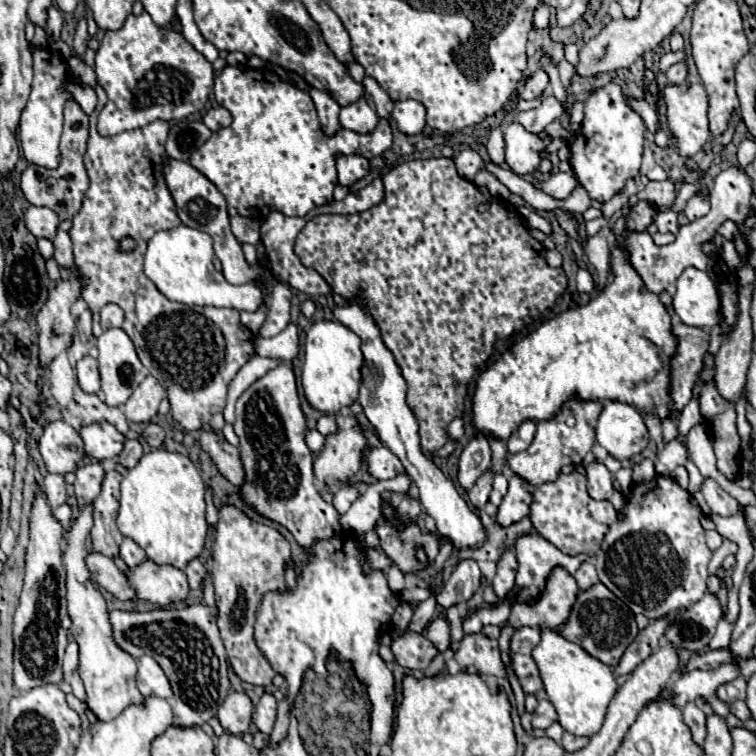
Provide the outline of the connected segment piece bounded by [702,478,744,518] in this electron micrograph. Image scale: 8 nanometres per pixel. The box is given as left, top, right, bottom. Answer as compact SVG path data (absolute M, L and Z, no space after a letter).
M706 478L704 484L702 484L702 494L710 506L710 510L714 514L720 514L720 516L734 516L738 512L744 514L744 506L738 504L736 498L732 498L728 492L724 492L714 480Z

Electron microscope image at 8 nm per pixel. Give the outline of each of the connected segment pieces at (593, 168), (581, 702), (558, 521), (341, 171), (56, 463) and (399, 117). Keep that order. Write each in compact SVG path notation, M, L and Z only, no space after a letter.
M610 82L602 90L592 92L586 100L586 116L580 128L584 148L570 150L570 164L578 182L588 190L592 200L608 202L624 188L626 178L634 178L640 172L646 126L628 104L628 98L630 96L624 94L616 82Z
M544 628L540 644L532 650L532 658L540 670L544 690L548 700L558 712L560 726L574 736L592 736L600 730L606 708L618 688L612 668L602 664L598 658L592 658L580 644L568 642L556 630Z
M580 472L558 474L556 480L540 484L532 490L530 520L534 530L560 552L568 556L588 554L590 558L600 548L600 542L610 524L616 522L616 510L610 500L594 500L586 492L586 476Z
M350 154L350 156L340 156L336 160L336 168L338 168L338 182L342 186L352 186L356 180L368 174L370 162L364 156Z
M56 420L44 428L40 438L40 454L48 472L74 472L84 458L84 442L80 434L66 422Z
M416 100L394 102L392 118L396 120L400 132L414 136L414 134L420 134L426 126L426 108Z

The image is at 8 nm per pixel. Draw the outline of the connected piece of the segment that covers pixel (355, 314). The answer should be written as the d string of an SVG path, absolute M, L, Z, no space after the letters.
M350 300L346 308L334 308L336 320L340 320L344 326L348 326L352 332L356 332L362 340L362 354L364 354L364 366L362 366L362 386L360 386L360 398L358 402L364 408L366 418L372 422L372 426L378 430L380 440L384 446L388 446L404 464L406 474L418 484L422 508L426 514L430 514L436 520L438 532L448 538L458 550L464 548L480 548L484 546L488 532L478 518L476 512L468 508L468 504L460 498L456 492L452 480L448 480L440 468L434 466L434 462L420 450L420 436L418 436L418 424L412 414L412 410L406 404L406 382L400 374L400 368L396 366L390 350L384 346L380 338L378 326L372 322L372 318L364 312L358 300Z

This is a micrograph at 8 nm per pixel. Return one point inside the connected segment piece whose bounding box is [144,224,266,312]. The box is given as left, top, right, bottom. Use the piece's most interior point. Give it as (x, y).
(180, 262)

